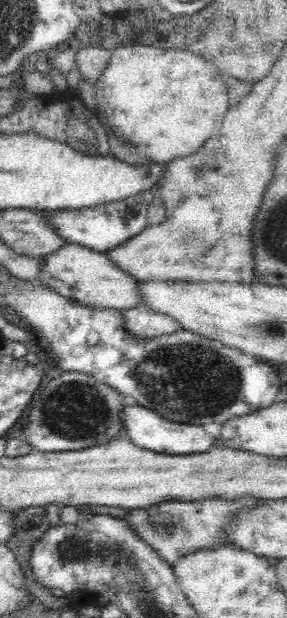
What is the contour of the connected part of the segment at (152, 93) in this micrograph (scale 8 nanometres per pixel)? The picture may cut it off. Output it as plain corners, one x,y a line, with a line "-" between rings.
121,41
121,43
117,43
117,47
112,50
112,58
107,64
103,77
101,77
99,83
96,84
96,103
97,109
99,110
99,117
101,117
101,113
107,117
105,129
114,131
118,139
127,139
131,145
135,145
133,149
138,151
140,155
146,156
155,164
164,165
166,162
173,161
173,159
188,156
202,149
206,141
217,133
223,118
231,106
229,104
227,91
227,85
223,82
223,76
221,76
217,66
201,55
195,54
185,48
162,49
157,47
157,61
155,61
155,46
143,46

